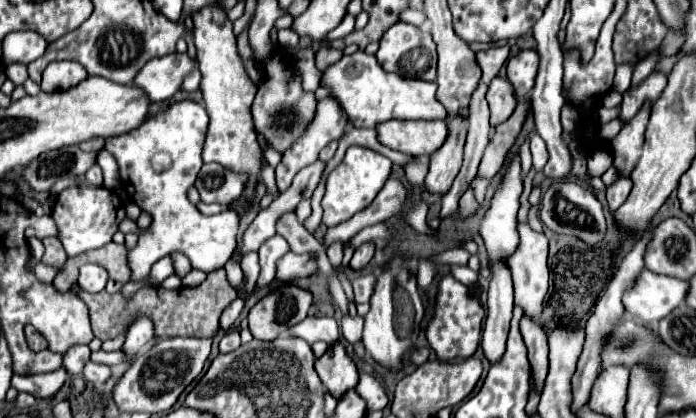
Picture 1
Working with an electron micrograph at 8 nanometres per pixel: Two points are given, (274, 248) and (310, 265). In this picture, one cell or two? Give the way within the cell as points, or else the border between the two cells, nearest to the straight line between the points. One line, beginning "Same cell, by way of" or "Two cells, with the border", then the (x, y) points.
Two cells, with the border (274, 283), (274, 278), (276, 275), (276, 264), (278, 263), (278, 260), (280, 258), (283, 258), (283, 255), (286, 255), (290, 250)

